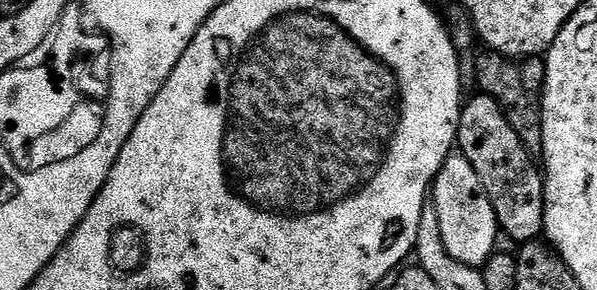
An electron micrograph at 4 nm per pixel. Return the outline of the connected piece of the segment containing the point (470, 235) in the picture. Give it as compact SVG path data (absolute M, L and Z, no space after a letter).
M452 155L440 167L434 176L432 207L440 219L440 235L444 239L444 247L448 247L448 255L465 265L485 265L496 251L497 245L494 244L500 238L500 230L492 203L466 157Z

